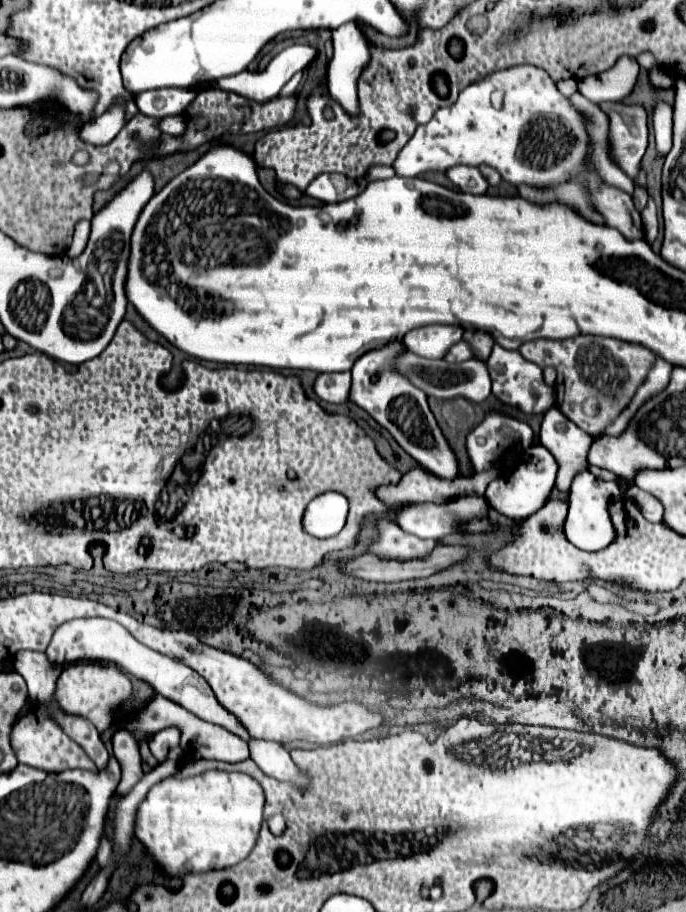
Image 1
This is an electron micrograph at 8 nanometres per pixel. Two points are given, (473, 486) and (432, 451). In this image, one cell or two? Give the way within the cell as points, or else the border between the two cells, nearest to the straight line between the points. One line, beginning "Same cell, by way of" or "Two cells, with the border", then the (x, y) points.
Two cells, with the border (417, 464), (423, 466), (423, 468), (426, 468), (429, 472), (432, 472), (433, 474), (440, 476), (441, 478), (453, 479), (456, 478), (458, 475)

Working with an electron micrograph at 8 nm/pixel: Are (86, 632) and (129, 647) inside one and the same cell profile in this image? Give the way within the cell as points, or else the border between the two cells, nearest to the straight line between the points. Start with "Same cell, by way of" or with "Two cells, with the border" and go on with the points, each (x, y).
Same cell, by way of (110, 638)

